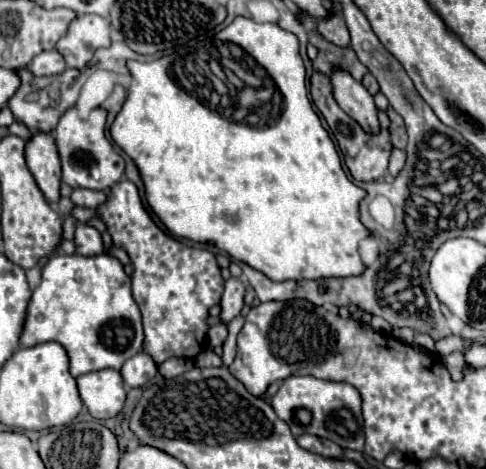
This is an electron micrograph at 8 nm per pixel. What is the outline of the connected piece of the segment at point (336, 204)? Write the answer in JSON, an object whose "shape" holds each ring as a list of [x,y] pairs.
{"shape":[[[236,17],[214,37],[240,45],[268,71],[284,95],[284,109],[282,113],[266,115],[266,119],[262,113],[216,115],[214,109],[208,111],[186,87],[182,89],[182,85],[178,85],[180,79],[174,73],[176,59],[172,55],[166,55],[170,59],[162,57],[150,63],[128,61],[132,85],[128,87],[122,111],[110,127],[110,135],[136,161],[146,187],[148,205],[176,237],[212,243],[236,261],[248,263],[252,269],[268,275],[272,281],[346,279],[362,275],[366,263],[358,253],[358,245],[372,235],[360,221],[358,211],[366,191],[346,177],[340,155],[312,109],[298,37],[276,23],[258,23],[250,17]]]}

